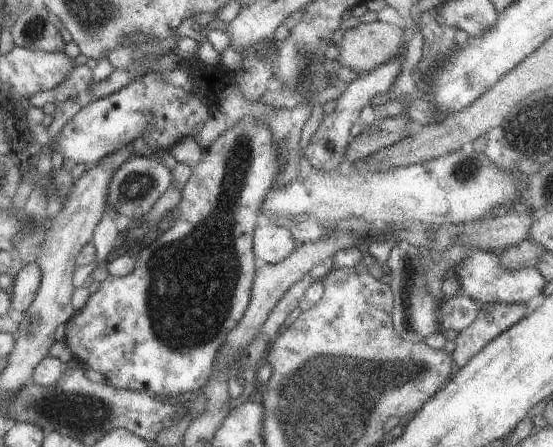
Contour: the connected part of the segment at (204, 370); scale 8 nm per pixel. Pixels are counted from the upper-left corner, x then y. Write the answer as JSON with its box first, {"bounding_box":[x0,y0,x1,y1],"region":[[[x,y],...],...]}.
{"bounding_box":[63,117,283,399],"region":[[[245,117],[245,119],[237,121],[237,123],[233,123],[231,127],[227,127],[209,147],[205,147],[201,151],[199,163],[191,169],[191,175],[189,175],[185,187],[181,189],[181,201],[177,203],[177,207],[173,211],[173,221],[171,221],[173,225],[167,231],[163,231],[155,241],[151,241],[145,249],[141,249],[141,253],[137,255],[135,269],[129,275],[125,275],[125,277],[109,275],[105,281],[99,283],[97,291],[87,297],[85,305],[79,311],[75,311],[75,315],[65,323],[63,343],[65,343],[67,351],[71,353],[71,359],[77,359],[87,369],[95,369],[97,373],[101,373],[103,379],[107,381],[107,385],[111,385],[115,389],[147,393],[153,399],[177,397],[177,395],[185,395],[185,393],[203,389],[207,385],[209,377],[211,377],[211,369],[213,369],[213,363],[217,359],[219,345],[225,343],[225,337],[229,335],[229,331],[233,331],[233,327],[237,327],[239,319],[243,317],[243,313],[245,313],[245,309],[249,305],[251,287],[253,287],[253,275],[255,275],[253,229],[257,227],[257,215],[259,215],[261,199],[273,187],[273,183],[281,175],[281,171],[283,171],[281,151],[279,151],[279,145],[275,143],[273,133],[271,133],[267,123],[263,123],[261,119]]]}

